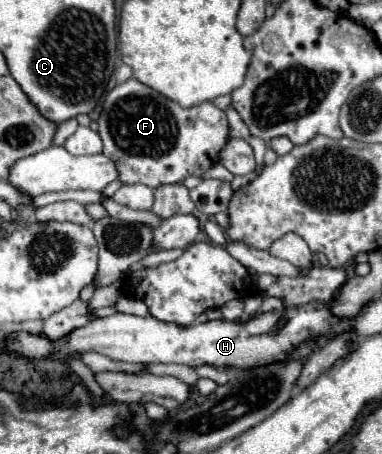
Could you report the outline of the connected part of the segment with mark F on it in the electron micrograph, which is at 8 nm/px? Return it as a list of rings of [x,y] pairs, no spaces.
[[[128,79],[116,85],[104,99],[102,113],[98,119],[98,133],[104,141],[104,155],[120,167],[120,181],[126,185],[142,183],[148,187],[160,187],[166,183],[178,183],[188,175],[202,177],[212,165],[218,163],[218,155],[228,141],[228,119],[222,109],[214,103],[202,103],[198,107],[184,109],[168,97],[160,95],[152,87],[146,87],[138,79]]]

